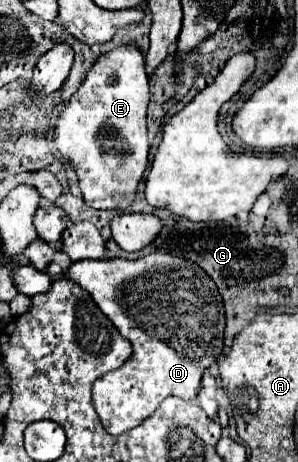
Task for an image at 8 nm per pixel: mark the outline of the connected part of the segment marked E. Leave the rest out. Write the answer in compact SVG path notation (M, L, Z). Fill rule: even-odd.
M120 46L102 56L86 74L80 90L62 112L54 138L62 156L74 166L84 200L92 208L124 210L134 202L136 188L148 166L146 136L148 76L136 46Z

